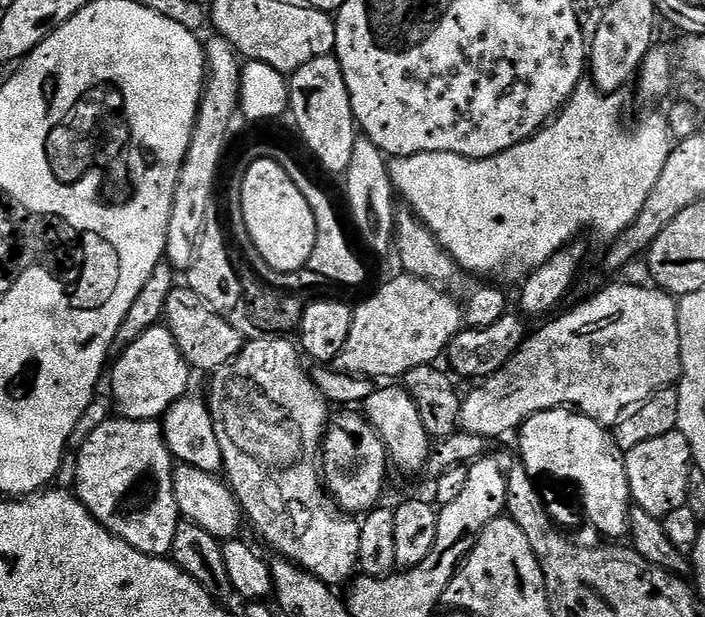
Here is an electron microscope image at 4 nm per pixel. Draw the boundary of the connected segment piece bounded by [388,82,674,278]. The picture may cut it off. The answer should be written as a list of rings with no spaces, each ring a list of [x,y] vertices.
[[[581,82],[576,88],[576,93],[568,99],[567,104],[560,109],[558,115],[551,122],[544,125],[536,135],[506,150],[497,156],[485,160],[467,160],[464,156],[450,154],[449,152],[423,152],[413,156],[397,156],[388,165],[388,177],[392,180],[392,187],[397,193],[404,195],[404,200],[409,209],[419,216],[428,229],[436,236],[436,241],[452,255],[453,260],[461,269],[473,268],[476,272],[501,272],[504,276],[527,277],[529,272],[544,265],[555,252],[573,243],[579,228],[589,224],[604,242],[611,242],[621,236],[627,228],[638,218],[642,206],[646,206],[646,198],[650,198],[650,190],[658,182],[662,170],[669,160],[674,147],[674,137],[669,130],[667,117],[654,112],[644,115],[633,128],[626,130],[622,126],[622,96],[617,93],[599,92],[596,85],[591,82]]]

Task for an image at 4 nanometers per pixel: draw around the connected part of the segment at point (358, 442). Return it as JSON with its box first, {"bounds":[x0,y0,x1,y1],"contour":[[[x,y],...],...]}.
{"bounds":[322,410,390,514],"contour":[[[344,410],[329,423],[322,445],[322,480],[335,507],[345,514],[367,514],[377,507],[384,483],[388,480],[390,457],[382,438],[367,416]]]}

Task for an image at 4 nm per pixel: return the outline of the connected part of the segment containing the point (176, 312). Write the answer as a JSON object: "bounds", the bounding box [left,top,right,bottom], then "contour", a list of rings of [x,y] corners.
{"bounds":[163,286,242,374],"contour":[[[177,286],[172,289],[170,298],[166,300],[163,323],[170,330],[178,350],[183,354],[185,362],[193,369],[205,374],[211,374],[230,362],[242,347],[240,331],[234,327],[231,319],[225,318],[219,312],[213,312],[187,286]]]}

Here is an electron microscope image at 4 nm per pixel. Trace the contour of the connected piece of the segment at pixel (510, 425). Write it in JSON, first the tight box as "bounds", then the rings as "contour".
{"bounds":[459,284,680,436],"contour":[[[612,284],[597,296],[590,297],[585,304],[578,305],[573,312],[552,318],[557,320],[549,319],[549,324],[533,336],[531,333],[524,345],[493,376],[485,376],[469,396],[463,397],[459,427],[475,436],[504,436],[519,430],[535,412],[555,408],[571,408],[594,418],[599,424],[615,426],[629,410],[643,404],[655,392],[675,385],[680,379],[678,304],[669,293],[651,287]]]}

